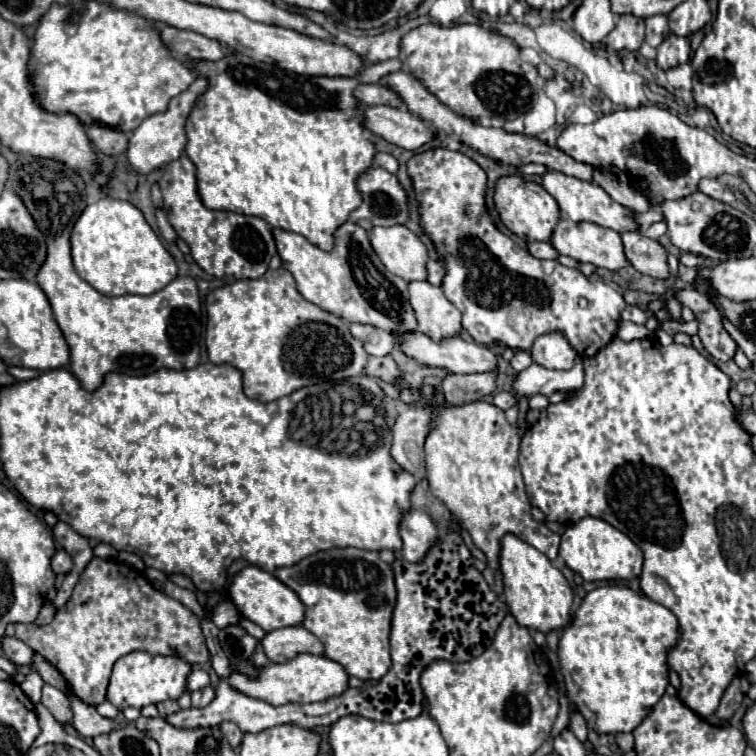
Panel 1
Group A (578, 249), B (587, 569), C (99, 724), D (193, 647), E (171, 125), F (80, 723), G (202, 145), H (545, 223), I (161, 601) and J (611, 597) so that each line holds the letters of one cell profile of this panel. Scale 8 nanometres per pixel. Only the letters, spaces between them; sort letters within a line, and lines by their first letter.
A
B
C F
D I
E
G
H
J

